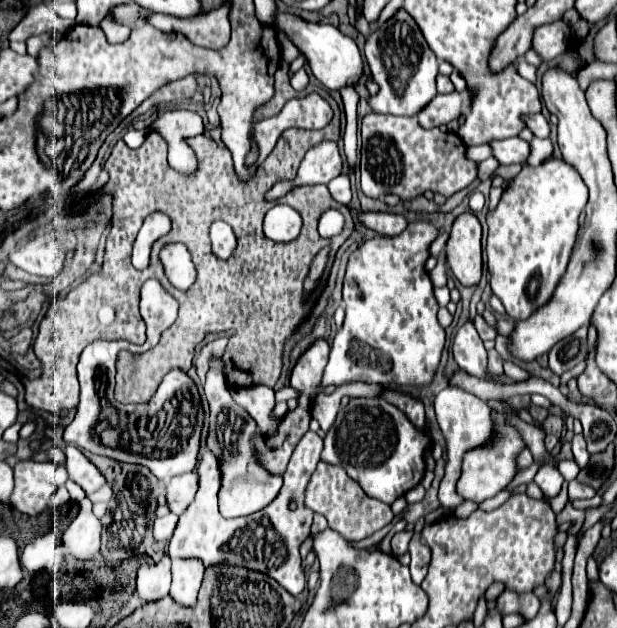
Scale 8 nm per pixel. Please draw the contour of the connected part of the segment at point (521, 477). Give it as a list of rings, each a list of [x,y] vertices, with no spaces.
[[[534,462],[531,466],[519,471],[516,477],[513,479],[512,483],[506,487],[504,490],[513,490],[515,487],[521,484],[528,484],[533,481],[534,476],[536,475],[538,469],[540,468],[540,464]]]

